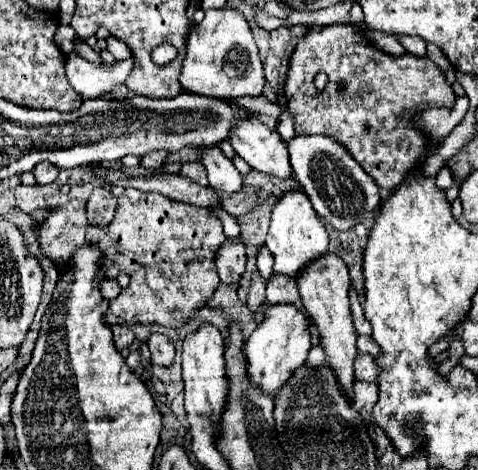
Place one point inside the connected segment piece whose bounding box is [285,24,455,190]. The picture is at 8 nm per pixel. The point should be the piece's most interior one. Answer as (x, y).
(372, 116)

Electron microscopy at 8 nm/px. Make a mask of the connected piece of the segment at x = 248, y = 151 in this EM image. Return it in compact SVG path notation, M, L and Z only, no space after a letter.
M257 116L237 124L229 142L235 148L237 156L241 156L251 168L281 180L291 178L293 170L283 138L279 132L265 126Z

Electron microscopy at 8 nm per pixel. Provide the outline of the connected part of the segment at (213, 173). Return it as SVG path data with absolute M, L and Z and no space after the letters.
M201 148L201 162L207 168L209 186L227 194L243 188L243 176L219 148Z

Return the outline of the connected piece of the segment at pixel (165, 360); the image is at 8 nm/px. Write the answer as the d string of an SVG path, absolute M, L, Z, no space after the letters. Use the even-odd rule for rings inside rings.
M153 334L149 338L149 350L151 350L151 362L159 366L171 366L175 362L175 344L171 338L163 334Z

